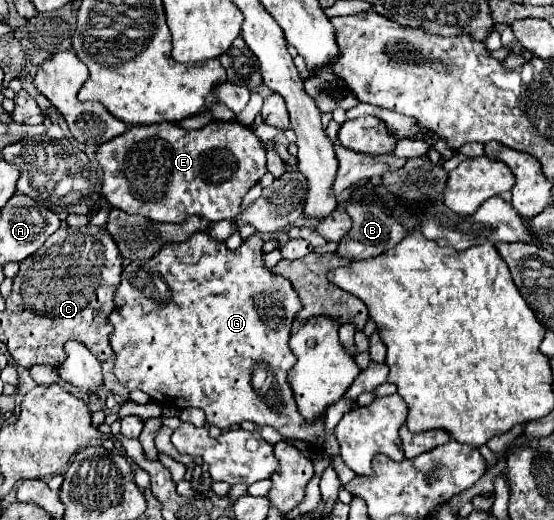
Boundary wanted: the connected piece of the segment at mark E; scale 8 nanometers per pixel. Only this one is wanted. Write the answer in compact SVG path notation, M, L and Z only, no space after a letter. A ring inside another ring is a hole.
M214 121L214 123L208 123L204 125L202 129L194 129L194 131L186 131L182 127L176 127L172 123L156 123L156 125L132 125L126 133L122 133L120 137L114 137L106 143L102 143L98 149L96 149L96 161L98 165L102 167L104 171L104 177L102 177L102 193L106 197L106 201L124 211L124 213L130 213L130 215L142 215L150 221L158 221L158 223L182 223L186 221L190 215L200 215L208 221L222 221L222 219L234 219L238 217L240 213L240 201L242 197L248 193L250 187L254 187L262 175L266 173L266 149L264 145L258 141L258 137L254 135L254 131L238 121Z

